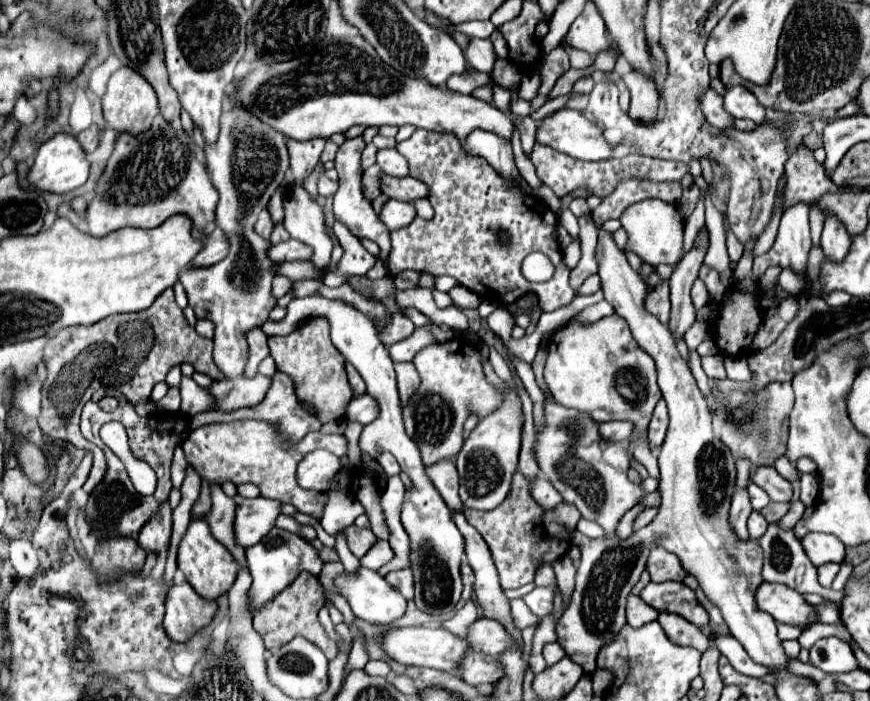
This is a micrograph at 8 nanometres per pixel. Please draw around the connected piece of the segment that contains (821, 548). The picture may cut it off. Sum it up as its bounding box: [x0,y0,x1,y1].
[802,533,844,567]

